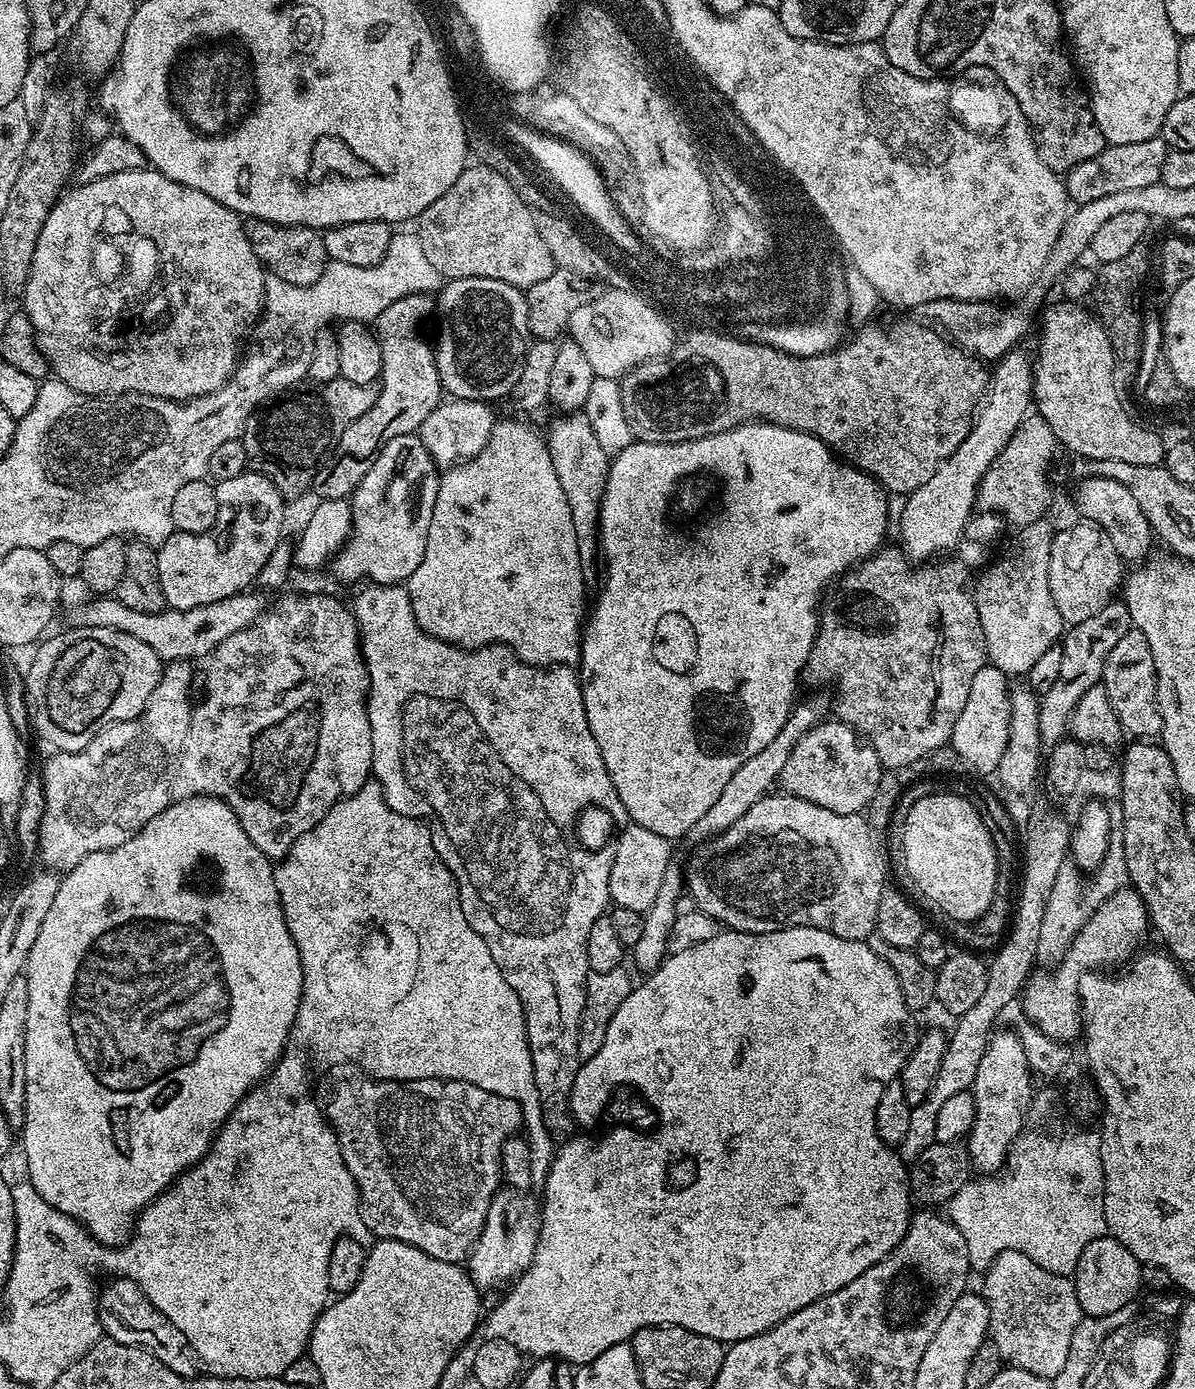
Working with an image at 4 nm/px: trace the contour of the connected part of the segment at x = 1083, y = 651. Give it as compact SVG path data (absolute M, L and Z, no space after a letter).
M1111 602L1098 614L1091 615L1086 622L1078 622L1067 629L1062 640L1062 671L1058 674L1058 682L1054 682L1054 686L1050 686L1050 690L1046 690L1039 697L1038 722L1040 739L1045 749L1052 750L1065 739L1072 722L1074 706L1078 706L1086 690L1103 681L1106 658L1110 658L1110 650L1114 650L1114 646L1118 646L1118 641L1122 639L1122 634L1132 628L1127 603L1119 603Z

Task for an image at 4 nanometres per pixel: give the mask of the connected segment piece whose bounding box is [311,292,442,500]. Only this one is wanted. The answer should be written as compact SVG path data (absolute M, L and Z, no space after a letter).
M415 292L398 302L390 302L374 321L374 331L382 346L382 370L374 406L351 424L332 449L326 462L316 470L311 486L320 500L348 500L372 466L376 455L394 438L411 436L426 422L428 415L442 403L440 375L436 365L436 349L424 337L420 323L434 312L431 295Z

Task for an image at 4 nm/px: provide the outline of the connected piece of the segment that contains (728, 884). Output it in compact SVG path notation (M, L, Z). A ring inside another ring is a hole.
M769 794L764 796L734 826L730 826L719 836L711 837L696 852L692 860L692 869L686 872L686 892L692 895L692 900L697 909L710 914L719 920L725 929L734 932L773 932L783 928L797 928L798 926L810 926L818 930L826 930L838 938L850 938L851 940L867 941L876 930L878 918L878 906L882 902L886 885L884 885L884 856L880 853L880 844L876 841L876 832L863 819L861 813L834 814L834 810L826 810L826 806L814 806L814 802L806 802L806 798L798 798L787 794Z

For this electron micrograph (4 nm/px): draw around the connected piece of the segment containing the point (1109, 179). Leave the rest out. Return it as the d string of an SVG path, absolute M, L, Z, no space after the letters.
M1160 136L1146 142L1108 144L1094 158L1086 158L1066 174L1068 198L1073 205L1094 202L1106 194L1118 194L1122 190L1142 190L1142 186L1154 186L1162 178L1162 166L1166 163L1170 149Z

